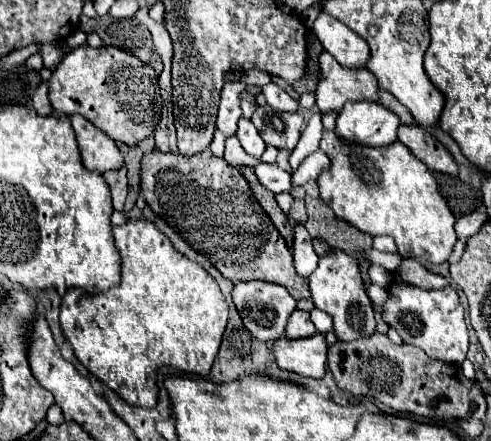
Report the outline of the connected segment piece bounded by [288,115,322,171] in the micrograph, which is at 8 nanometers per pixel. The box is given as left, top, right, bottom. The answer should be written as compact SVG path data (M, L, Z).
M312 115L310 121L306 123L306 129L302 131L302 137L296 145L296 149L290 153L290 167L292 171L296 171L300 167L300 163L312 153L318 149L318 143L320 143L320 137L322 137L322 115Z

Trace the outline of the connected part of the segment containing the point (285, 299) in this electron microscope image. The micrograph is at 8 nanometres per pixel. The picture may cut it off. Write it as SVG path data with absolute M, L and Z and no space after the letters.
M240 281L234 285L232 291L234 305L242 317L244 327L260 341L276 341L284 337L284 329L288 325L288 317L292 315L292 309L296 309L296 299L276 283L266 281Z

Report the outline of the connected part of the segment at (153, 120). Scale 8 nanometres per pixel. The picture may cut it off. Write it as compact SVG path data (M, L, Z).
M88 47L72 49L56 67L50 81L50 103L56 111L66 115L82 115L114 141L136 145L154 133L160 121L162 97L156 73L150 65L116 47Z

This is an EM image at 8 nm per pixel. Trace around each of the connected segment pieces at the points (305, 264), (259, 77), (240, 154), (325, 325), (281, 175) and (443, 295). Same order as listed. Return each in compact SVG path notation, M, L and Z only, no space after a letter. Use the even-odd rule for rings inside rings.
M296 223L296 227L294 227L292 253L294 253L294 267L296 267L296 271L302 277L308 277L318 265L318 255L314 253L312 237L310 237L308 229L302 223Z
M252 69L252 71L248 71L248 73L244 73L244 75L242 75L242 81L244 81L246 85L256 85L256 87L264 87L266 83L270 83L270 81L272 81L272 77L270 77L268 73L264 73L264 71Z
M232 135L232 137L226 139L224 159L226 159L226 163L232 165L232 167L242 167L242 165L254 167L254 165L258 163L258 159L254 159L252 155L248 155L248 153L242 149L242 145L240 145L240 141L238 141L236 135Z
M312 309L312 311L310 311L310 317L312 317L312 323L316 325L316 329L318 329L320 333L332 331L332 317L328 317L324 311Z
M258 163L254 167L254 173L256 177L260 179L260 183L270 189L272 193L286 193L286 191L292 191L292 175L284 169L280 169L278 165L268 165L268 163Z
M392 283L388 293L390 297L382 307L382 319L394 327L408 345L420 347L428 357L452 365L460 365L464 361L468 353L468 331L464 323L464 309L454 287L448 285L438 291L426 291L404 283Z

